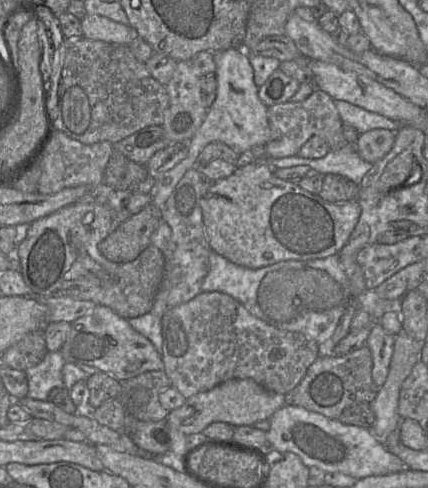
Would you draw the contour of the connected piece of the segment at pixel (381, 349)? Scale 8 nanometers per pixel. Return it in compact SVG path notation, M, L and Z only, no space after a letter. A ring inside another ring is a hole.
M377 322L370 332L366 345L372 353L372 379L379 388L388 377L394 343L395 336L388 334L381 323Z

